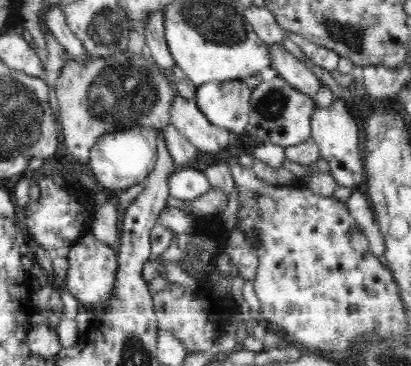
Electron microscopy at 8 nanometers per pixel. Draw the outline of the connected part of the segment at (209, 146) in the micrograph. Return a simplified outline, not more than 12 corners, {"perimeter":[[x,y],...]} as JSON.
{"perimeter":[[177,94],[171,125],[204,153],[234,140],[195,99]]}

